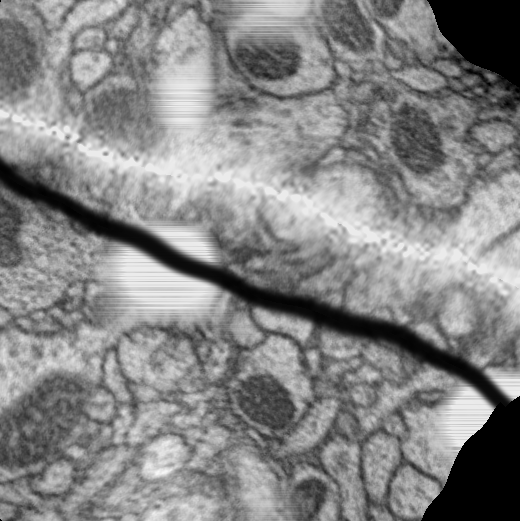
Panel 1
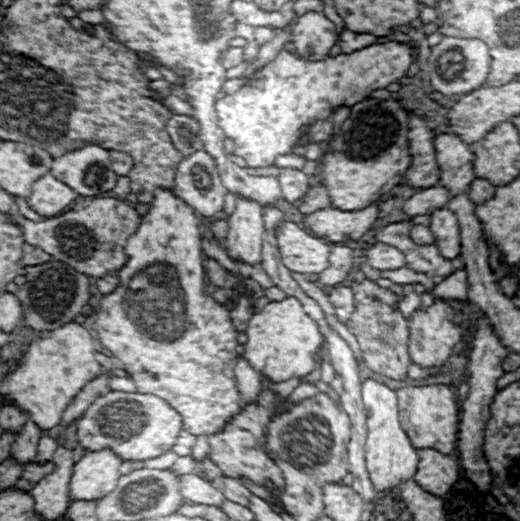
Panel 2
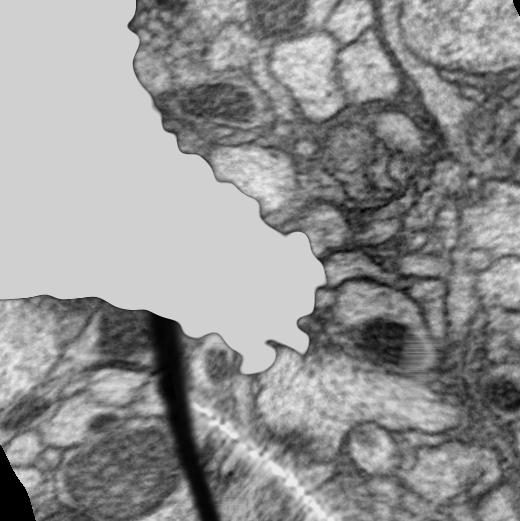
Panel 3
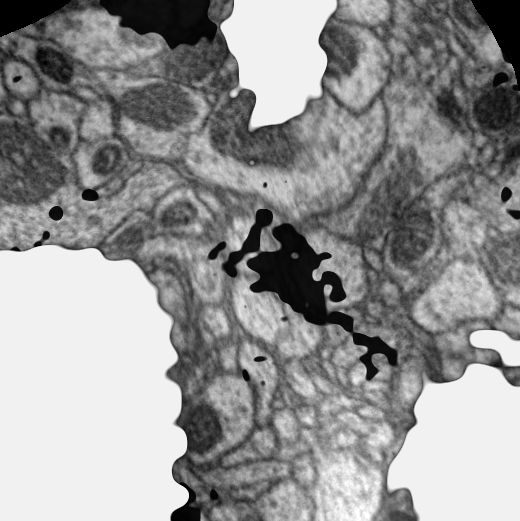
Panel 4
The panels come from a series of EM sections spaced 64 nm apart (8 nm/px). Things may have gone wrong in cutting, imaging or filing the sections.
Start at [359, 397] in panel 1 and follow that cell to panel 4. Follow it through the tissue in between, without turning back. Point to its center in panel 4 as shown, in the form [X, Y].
[286, 424]

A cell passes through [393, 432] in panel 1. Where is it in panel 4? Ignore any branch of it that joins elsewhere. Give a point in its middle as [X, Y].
[304, 469]

